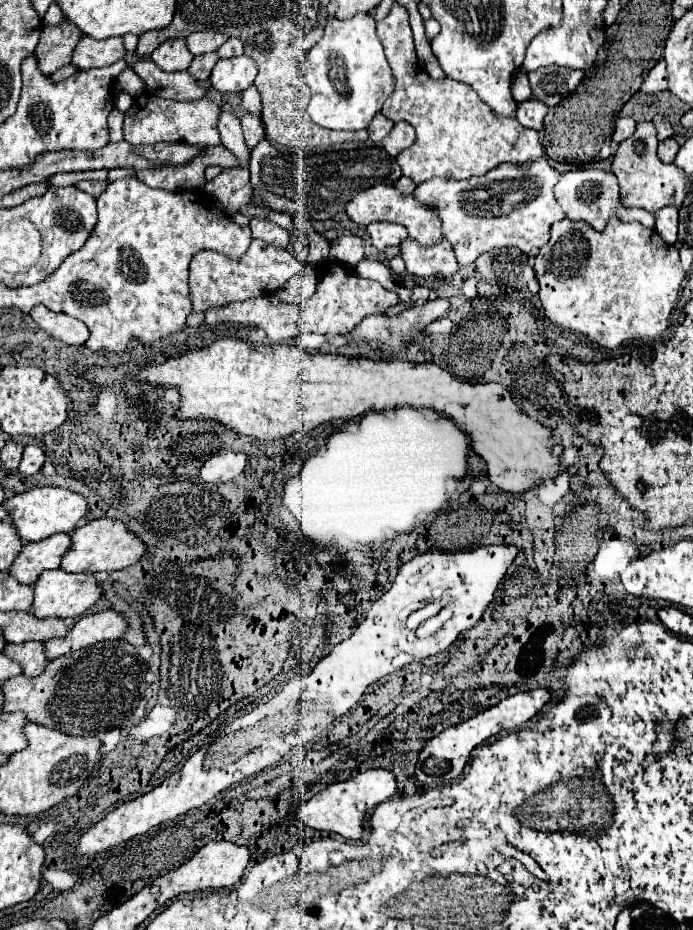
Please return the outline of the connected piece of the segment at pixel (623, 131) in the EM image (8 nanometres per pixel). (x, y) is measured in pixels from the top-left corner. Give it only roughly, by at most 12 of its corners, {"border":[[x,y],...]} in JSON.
{"border":[[632,117],[616,119],[614,143],[626,141],[636,129]]}

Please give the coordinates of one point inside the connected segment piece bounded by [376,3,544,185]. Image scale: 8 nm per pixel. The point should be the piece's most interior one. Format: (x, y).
(457, 135)

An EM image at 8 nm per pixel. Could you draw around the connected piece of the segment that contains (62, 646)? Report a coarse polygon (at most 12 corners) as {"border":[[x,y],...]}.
{"border":[[122,613],[86,615],[66,637],[46,641],[56,659],[100,641],[122,639]]}

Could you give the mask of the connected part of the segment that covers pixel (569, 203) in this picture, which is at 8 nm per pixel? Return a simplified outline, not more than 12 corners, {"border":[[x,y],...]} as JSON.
{"border":[[566,171],[554,195],[568,219],[604,231],[608,217],[654,227],[620,203],[614,173]]}

